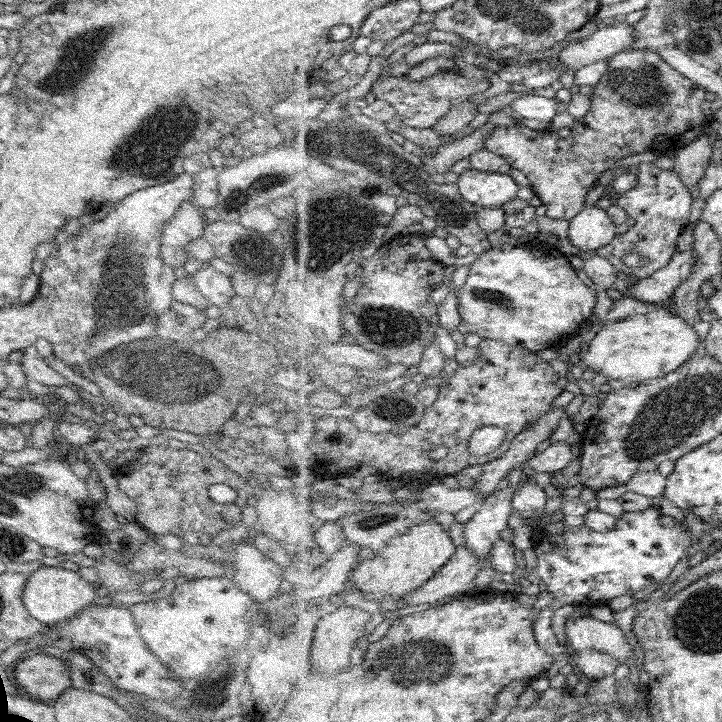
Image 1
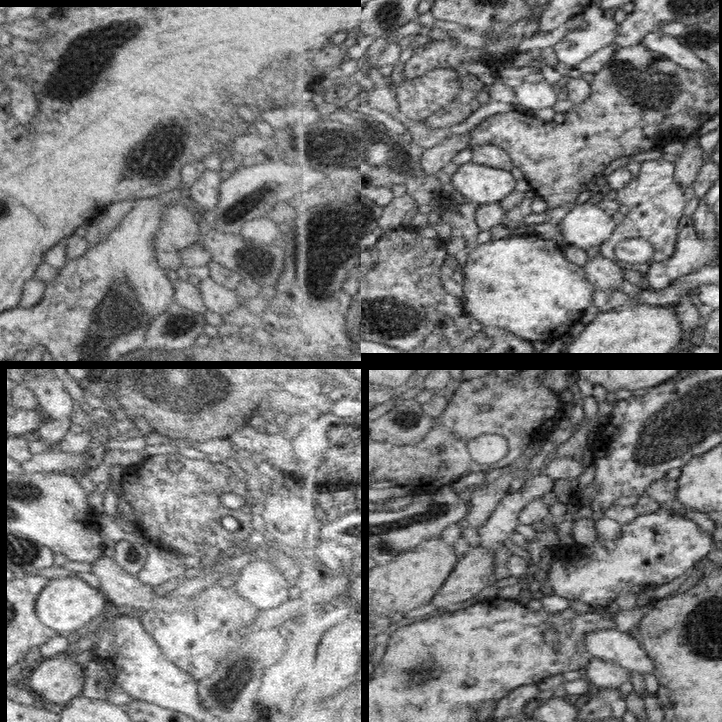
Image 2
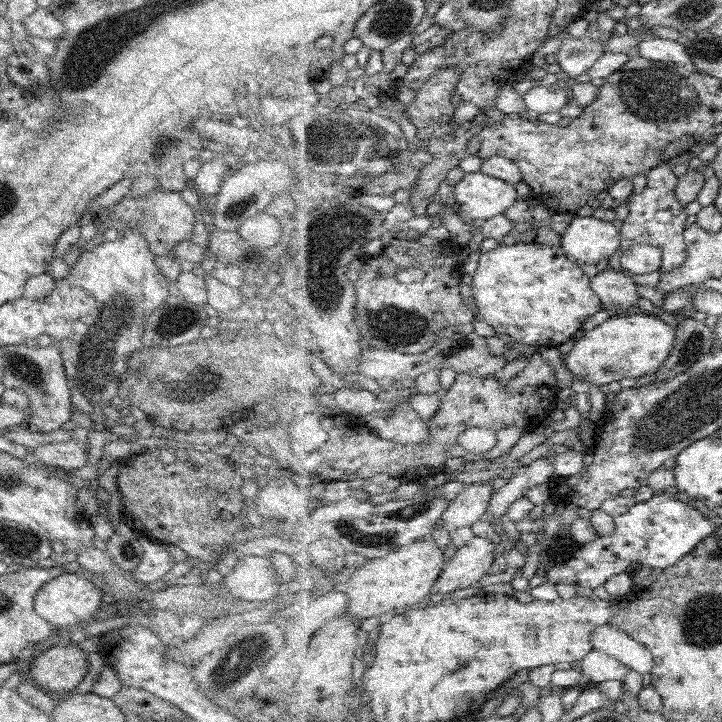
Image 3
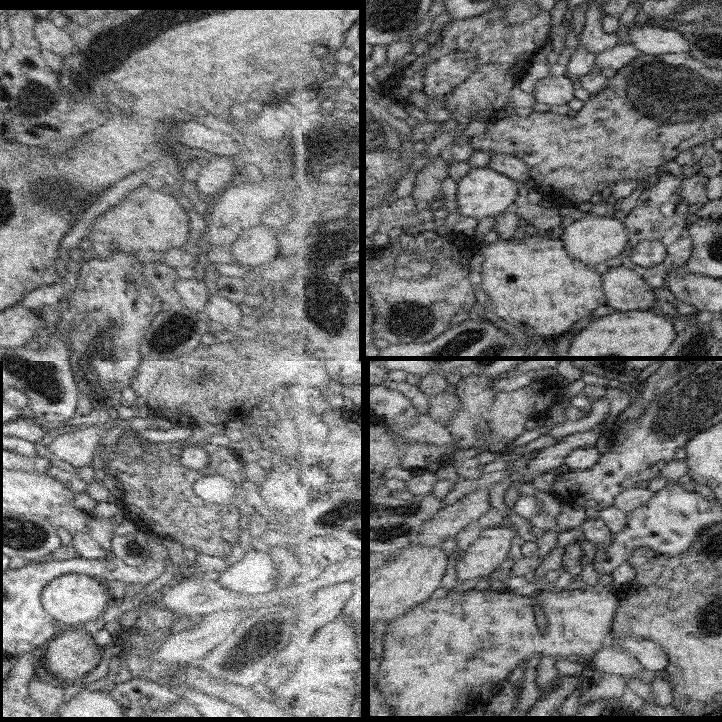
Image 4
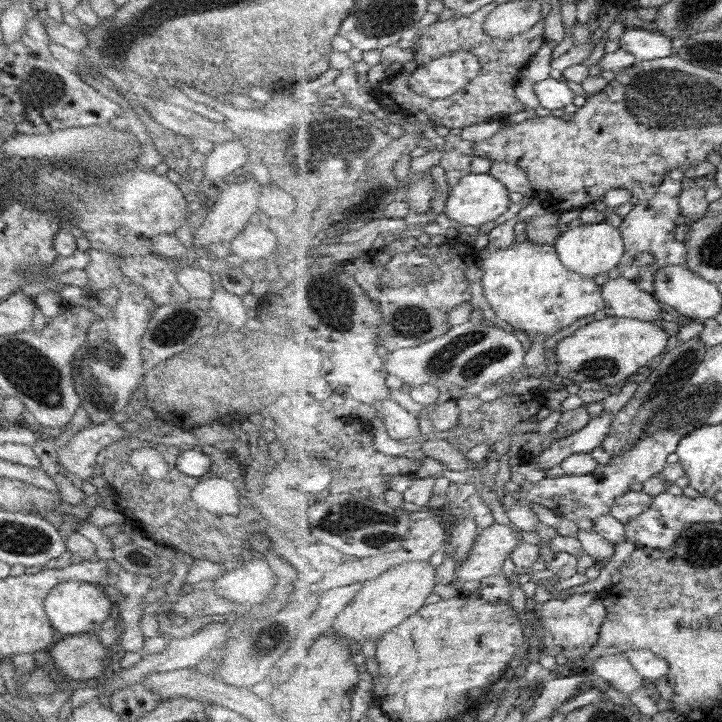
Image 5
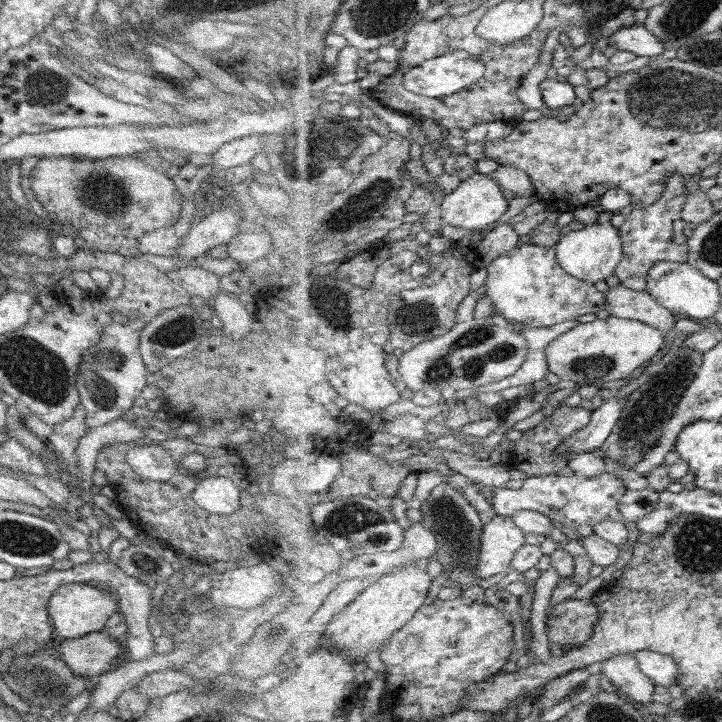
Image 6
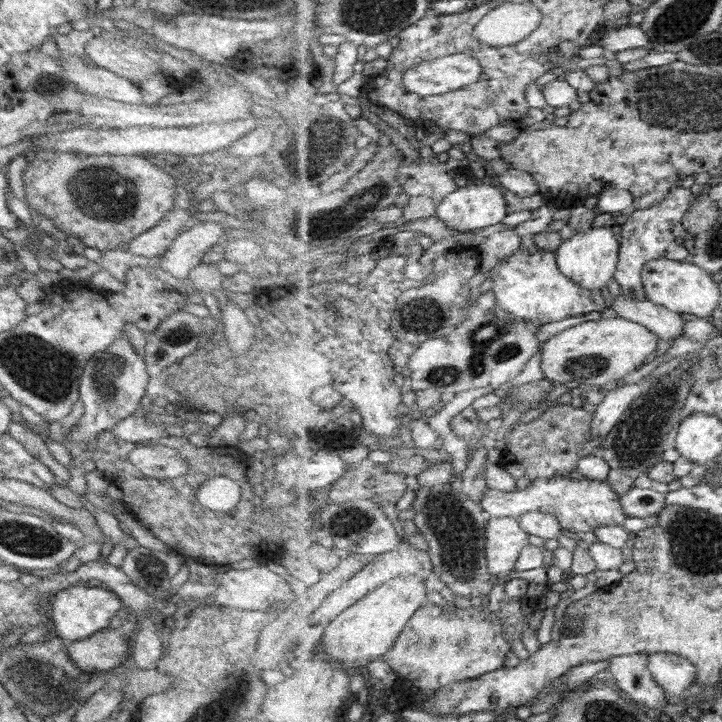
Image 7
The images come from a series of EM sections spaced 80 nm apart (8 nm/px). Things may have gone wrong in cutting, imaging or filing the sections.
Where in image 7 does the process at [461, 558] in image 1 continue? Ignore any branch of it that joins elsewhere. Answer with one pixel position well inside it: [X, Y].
[506, 539]

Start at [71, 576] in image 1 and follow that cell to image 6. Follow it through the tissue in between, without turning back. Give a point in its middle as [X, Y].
[76, 610]

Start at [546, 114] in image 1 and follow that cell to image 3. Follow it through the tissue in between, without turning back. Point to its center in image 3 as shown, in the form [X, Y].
[550, 98]

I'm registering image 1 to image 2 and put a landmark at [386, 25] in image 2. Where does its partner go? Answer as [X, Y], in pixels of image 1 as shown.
[390, 33]

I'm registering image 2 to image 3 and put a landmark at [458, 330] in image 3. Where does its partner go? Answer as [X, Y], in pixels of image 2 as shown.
[454, 322]

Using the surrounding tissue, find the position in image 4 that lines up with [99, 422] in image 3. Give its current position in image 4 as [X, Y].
[101, 416]

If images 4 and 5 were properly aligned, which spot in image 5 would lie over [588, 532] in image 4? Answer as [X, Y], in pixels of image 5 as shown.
[580, 538]

